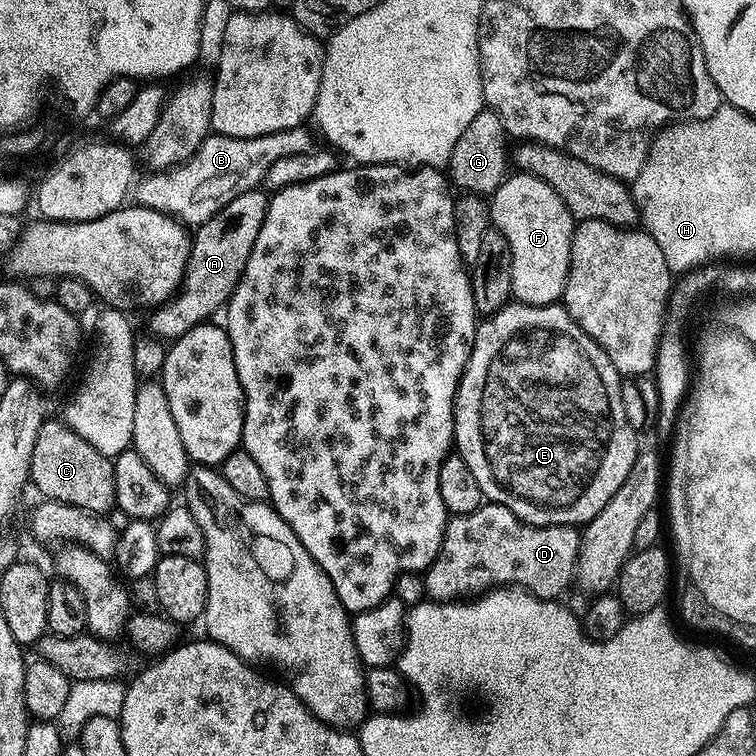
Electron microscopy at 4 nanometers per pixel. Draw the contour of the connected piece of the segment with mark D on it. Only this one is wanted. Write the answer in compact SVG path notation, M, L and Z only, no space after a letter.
M485 502L481 504L478 510L474 510L470 514L462 514L461 516L452 516L448 524L444 528L444 537L442 538L442 546L438 550L438 554L434 558L434 562L423 573L424 591L427 599L432 602L456 602L461 598L472 598L477 594L483 594L497 586L515 586L525 588L527 592L533 592L538 598L543 600L556 600L568 587L571 586L572 580L577 579L578 565L580 562L580 553L582 551L582 532L579 527L570 524L528 524L525 520L519 520L516 515L506 506L501 504L493 504Z

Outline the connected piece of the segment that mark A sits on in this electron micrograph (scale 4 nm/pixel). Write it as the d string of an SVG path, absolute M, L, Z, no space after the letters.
M252 188L246 194L238 194L238 198L226 202L218 214L195 229L191 237L192 249L184 267L184 279L168 300L151 309L149 316L152 317L148 320L147 331L153 337L164 342L177 340L186 334L186 330L211 321L215 317L212 315L227 305L246 270L246 262L262 230L262 222L266 222L269 199L267 191Z

